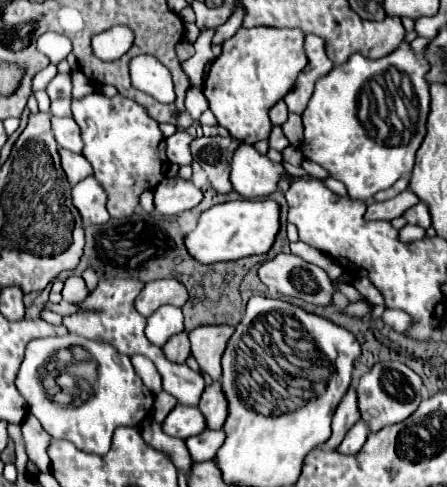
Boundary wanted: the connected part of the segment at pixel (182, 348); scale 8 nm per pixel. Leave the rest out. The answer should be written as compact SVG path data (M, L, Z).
M182 331L174 337L170 337L166 341L166 345L162 347L164 355L168 355L168 361L172 363L184 363L186 357L190 355L190 343L188 343L188 333Z

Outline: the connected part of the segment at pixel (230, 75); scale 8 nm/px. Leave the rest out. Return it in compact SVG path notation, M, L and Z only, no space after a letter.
M252 27L240 29L232 39L224 41L220 57L210 67L204 83L204 95L208 97L210 109L218 123L230 131L242 143L254 145L260 139L268 139L272 123L268 119L268 109L276 105L302 69L308 65L304 53L302 29L276 29L276 27Z

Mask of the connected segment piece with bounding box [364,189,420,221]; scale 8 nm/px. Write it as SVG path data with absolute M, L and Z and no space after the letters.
M406 189L404 193L396 195L394 199L388 199L382 203L370 203L364 217L368 221L392 221L394 217L400 217L408 207L416 205L418 201L420 199L410 189Z

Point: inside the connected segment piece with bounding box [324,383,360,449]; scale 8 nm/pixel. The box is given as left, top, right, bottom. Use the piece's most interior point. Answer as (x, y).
(347, 414)

